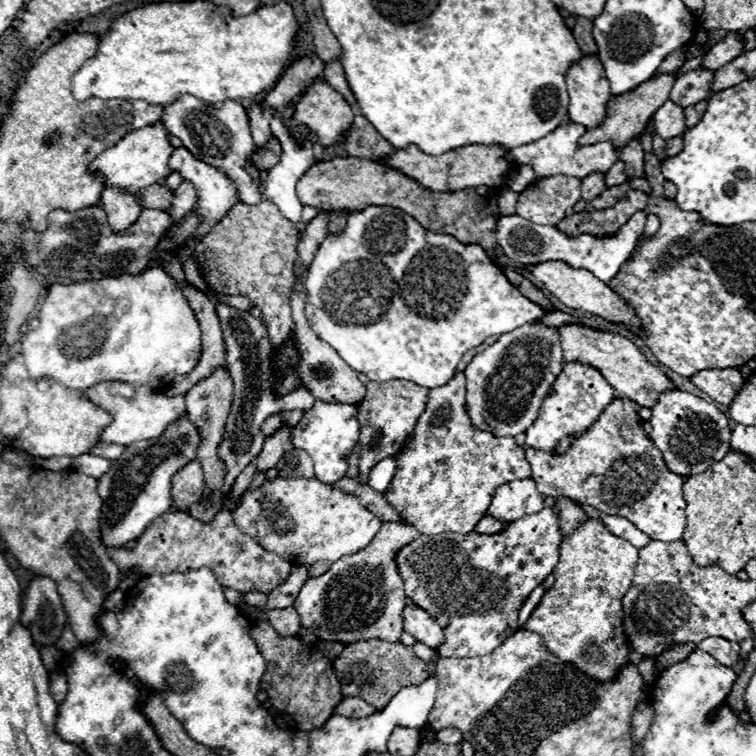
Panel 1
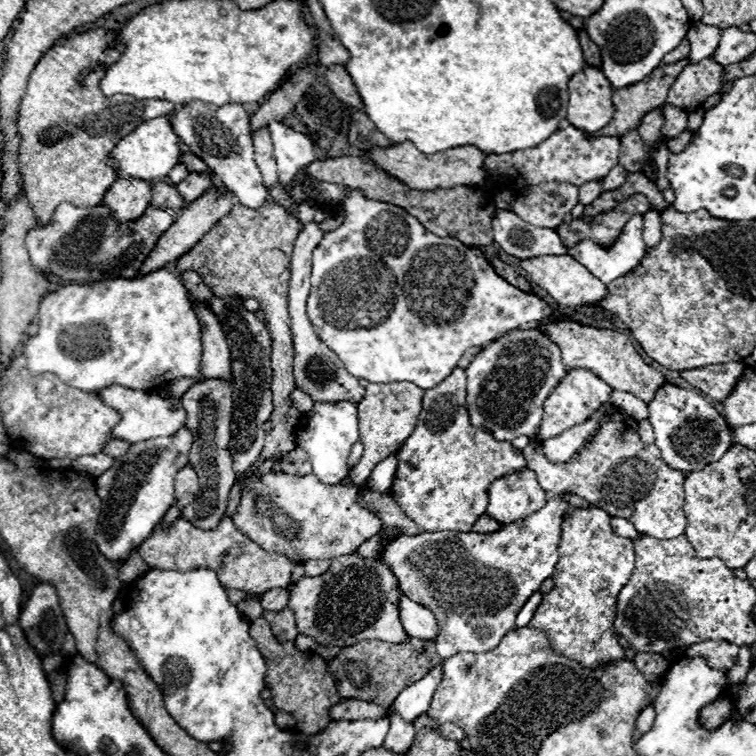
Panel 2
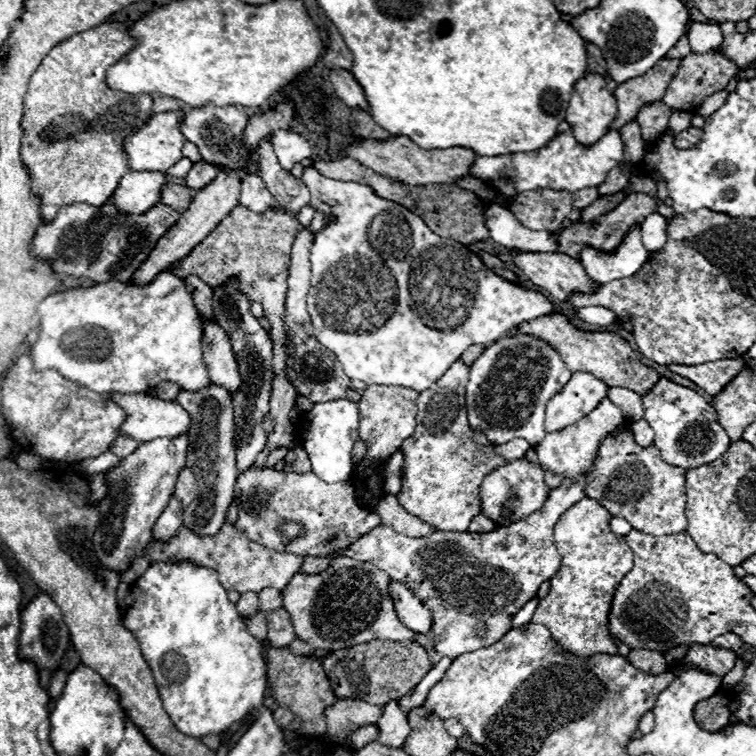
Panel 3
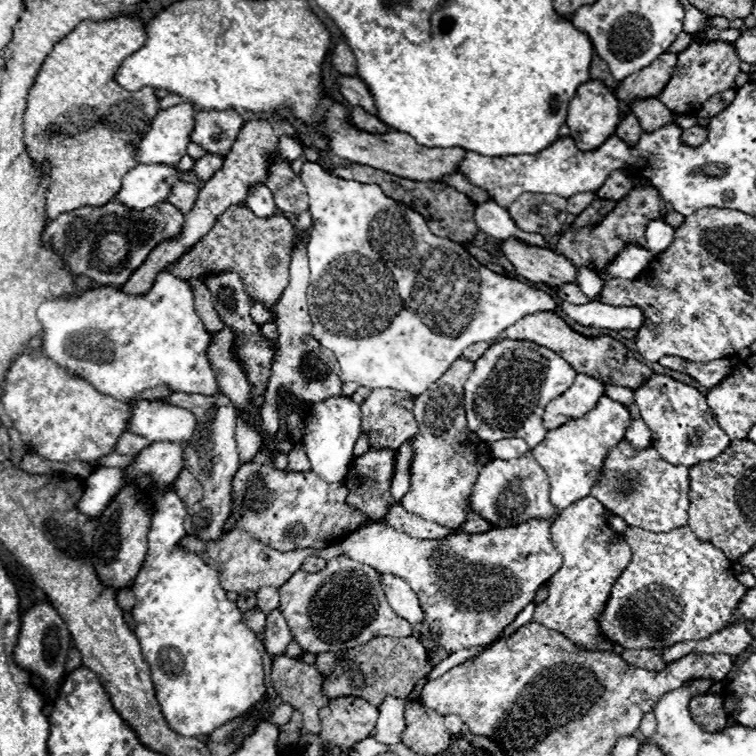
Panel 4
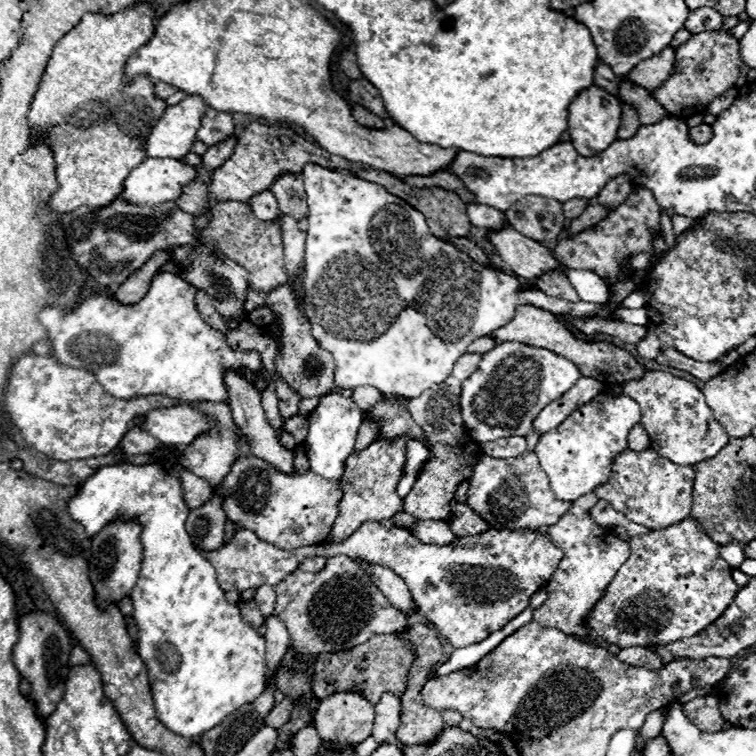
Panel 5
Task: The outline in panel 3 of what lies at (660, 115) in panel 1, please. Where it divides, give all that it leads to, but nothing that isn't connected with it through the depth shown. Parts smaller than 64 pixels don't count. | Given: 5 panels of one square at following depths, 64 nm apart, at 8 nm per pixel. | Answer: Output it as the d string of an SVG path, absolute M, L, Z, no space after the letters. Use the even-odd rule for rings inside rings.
M672 112L668 130L672 130L674 134L678 134L682 130L688 130L690 122L692 122L692 114L688 114L688 112Z

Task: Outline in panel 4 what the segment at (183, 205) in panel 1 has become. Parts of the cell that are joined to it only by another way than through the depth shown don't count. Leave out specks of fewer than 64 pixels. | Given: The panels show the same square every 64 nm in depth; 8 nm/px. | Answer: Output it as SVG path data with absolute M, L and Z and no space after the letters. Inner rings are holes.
M204 154L200 160L196 160L192 172L194 172L194 176L196 176L198 180L206 182L208 178L214 176L214 172L222 166L222 162L224 162L222 156L216 156L216 154Z

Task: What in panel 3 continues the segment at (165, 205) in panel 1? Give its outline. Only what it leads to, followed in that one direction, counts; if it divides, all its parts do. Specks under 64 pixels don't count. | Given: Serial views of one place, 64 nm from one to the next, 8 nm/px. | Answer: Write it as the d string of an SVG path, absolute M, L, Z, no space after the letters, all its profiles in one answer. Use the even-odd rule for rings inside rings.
M170 182L170 186L168 186L168 184L164 186L160 202L172 206L174 210L178 210L178 212L182 214L182 212L188 210L188 206L190 206L190 202L192 202L192 194L190 194L190 190L186 190L186 186Z

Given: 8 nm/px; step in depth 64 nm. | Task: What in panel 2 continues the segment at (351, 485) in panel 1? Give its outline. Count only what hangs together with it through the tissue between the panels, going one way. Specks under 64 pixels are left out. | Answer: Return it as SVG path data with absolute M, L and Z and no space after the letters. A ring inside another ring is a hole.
M362 488L360 490L360 506L374 512L382 520L384 526L398 528L406 536L418 536L418 534L424 532L410 518L406 518L402 508L388 494L378 494L378 492L370 490L370 488Z

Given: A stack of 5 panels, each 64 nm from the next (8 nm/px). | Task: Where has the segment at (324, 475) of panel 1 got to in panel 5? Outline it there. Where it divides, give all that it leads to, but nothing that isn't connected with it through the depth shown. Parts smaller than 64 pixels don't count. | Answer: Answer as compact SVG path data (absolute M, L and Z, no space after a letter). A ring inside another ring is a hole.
M328 394L320 398L320 404L316 406L316 410L308 414L308 436L304 444L304 452L308 456L310 468L316 474L328 480L338 480L342 476L346 458L354 450L354 442L356 442L356 434L362 424L362 418L364 418L364 412L354 404L352 398L344 398L340 394Z

